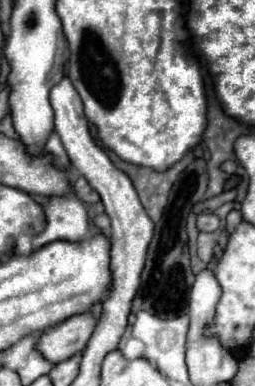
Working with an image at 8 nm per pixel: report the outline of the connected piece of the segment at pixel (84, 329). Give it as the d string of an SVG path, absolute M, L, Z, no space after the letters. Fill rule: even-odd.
M91 313L75 315L49 331L45 331L37 343L35 349L51 363L61 363L69 359L71 355L85 349L91 333L95 329L95 319Z

